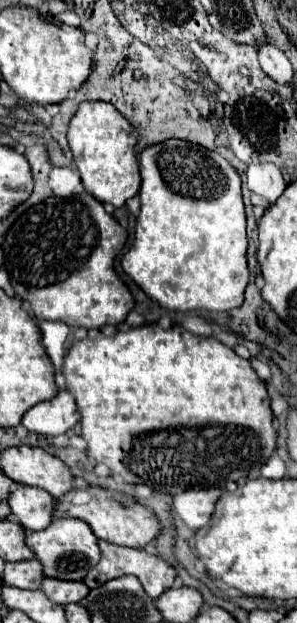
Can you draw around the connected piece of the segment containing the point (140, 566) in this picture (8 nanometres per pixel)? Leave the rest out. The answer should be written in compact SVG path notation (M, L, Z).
M99 541L99 549L101 549L101 561L99 561L99 565L97 565L95 569L91 569L89 575L85 577L85 585L87 585L89 589L99 587L101 583L111 581L111 579L117 579L117 577L123 577L123 575L135 575L135 577L141 581L145 593L155 601L155 599L157 599L163 591L167 591L167 589L171 587L171 583L175 581L175 569L173 569L169 563L165 563L163 559L159 559L157 555L149 555L149 553L141 551L141 549L129 549L129 547L113 545L113 543L109 543L109 541Z

